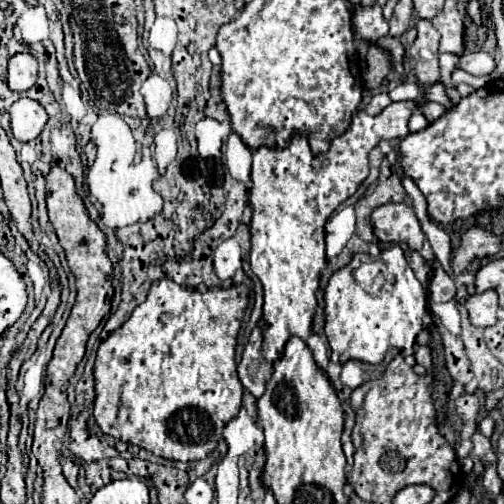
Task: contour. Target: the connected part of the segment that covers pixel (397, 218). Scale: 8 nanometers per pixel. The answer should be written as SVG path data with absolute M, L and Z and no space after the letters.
M404 202L382 204L382 208L374 208L370 222L374 224L374 234L378 236L380 242L404 242L404 244L408 244L410 250L420 250L424 244L424 232L420 228L420 222L418 222L414 210Z

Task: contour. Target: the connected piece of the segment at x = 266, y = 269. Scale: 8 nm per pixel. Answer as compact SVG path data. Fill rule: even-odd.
M404 100L404 102L390 102L380 114L370 116L364 110L358 110L352 116L350 128L334 138L330 150L326 154L312 156L308 148L308 140L304 136L294 136L290 140L288 148L258 148L252 158L252 182L254 188L250 190L250 204L254 206L254 216L250 222L250 234L252 234L252 250L250 250L250 266L252 272L260 278L264 286L264 320L268 322L264 330L264 344L262 354L268 362L276 362L282 356L282 350L290 336L298 336L306 340L312 332L312 318L318 306L316 292L320 288L320 272L326 266L326 254L324 254L324 224L330 218L330 214L346 200L350 198L358 186L368 176L368 152L380 142L380 140L392 140L392 138L404 138L408 130L408 120L412 112L418 108L418 100Z

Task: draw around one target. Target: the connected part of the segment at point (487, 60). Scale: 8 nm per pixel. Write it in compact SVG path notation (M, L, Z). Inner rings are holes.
M468 52L468 54L460 56L458 66L472 76L488 76L496 68L496 62L486 52Z

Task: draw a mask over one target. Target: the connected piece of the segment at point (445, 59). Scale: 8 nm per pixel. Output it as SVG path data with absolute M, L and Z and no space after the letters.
M440 54L440 82L442 84L450 84L450 74L454 72L454 68L456 68L456 64L458 64L458 56L456 54Z

